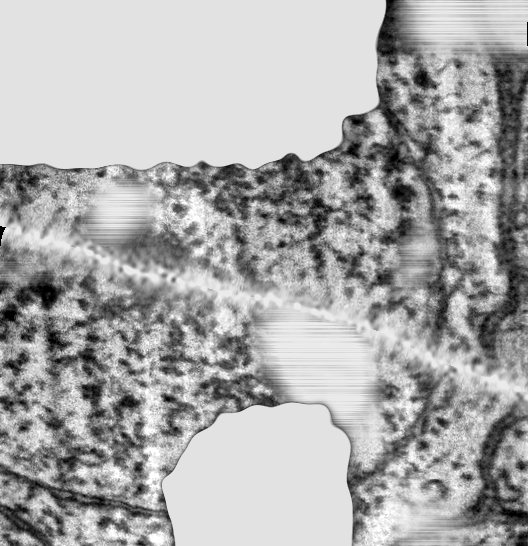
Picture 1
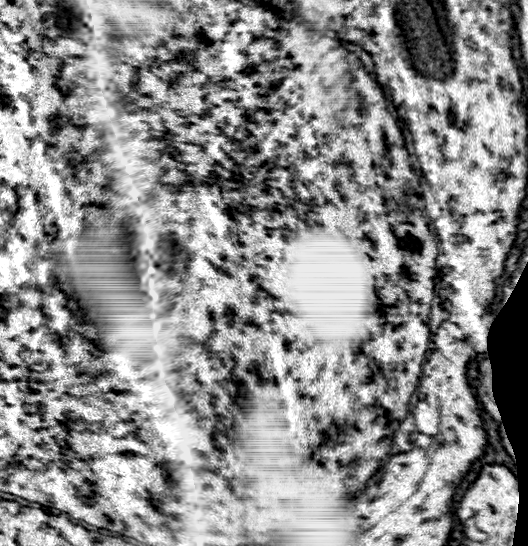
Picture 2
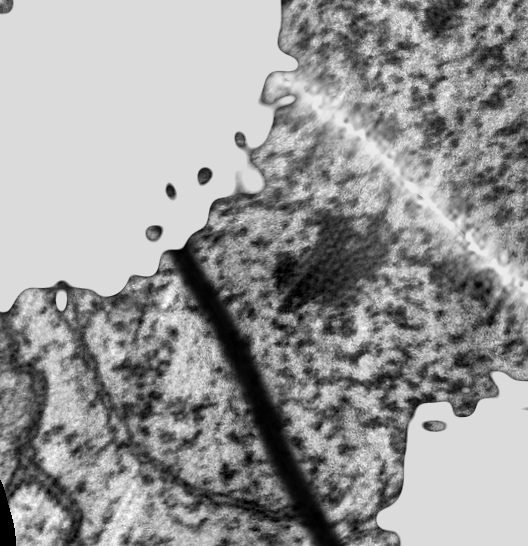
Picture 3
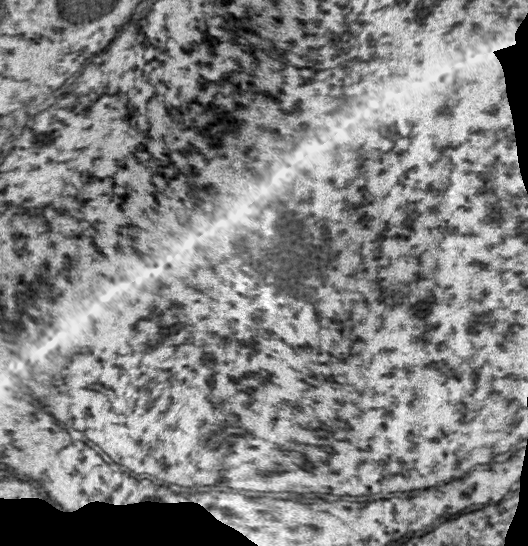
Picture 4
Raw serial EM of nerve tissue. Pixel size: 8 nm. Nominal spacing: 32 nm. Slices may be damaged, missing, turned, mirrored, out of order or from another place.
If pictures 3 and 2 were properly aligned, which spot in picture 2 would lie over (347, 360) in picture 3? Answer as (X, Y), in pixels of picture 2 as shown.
(101, 378)

